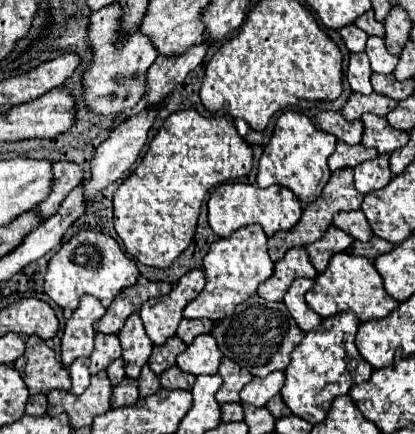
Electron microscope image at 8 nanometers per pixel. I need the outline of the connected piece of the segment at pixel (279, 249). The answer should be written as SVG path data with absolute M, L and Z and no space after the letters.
M341 169L341 171L335 171L329 179L329 183L325 185L323 189L323 195L311 203L311 205L305 205L303 209L303 215L299 219L299 223L291 229L291 231L285 231L285 233L277 233L269 239L269 255L273 255L277 261L293 247L301 247L301 245L307 245L311 241L317 241L325 235L327 227L333 223L333 215L339 213L339 211L355 211L355 209L361 209L361 201L363 201L363 195L355 189L353 185L353 169Z

